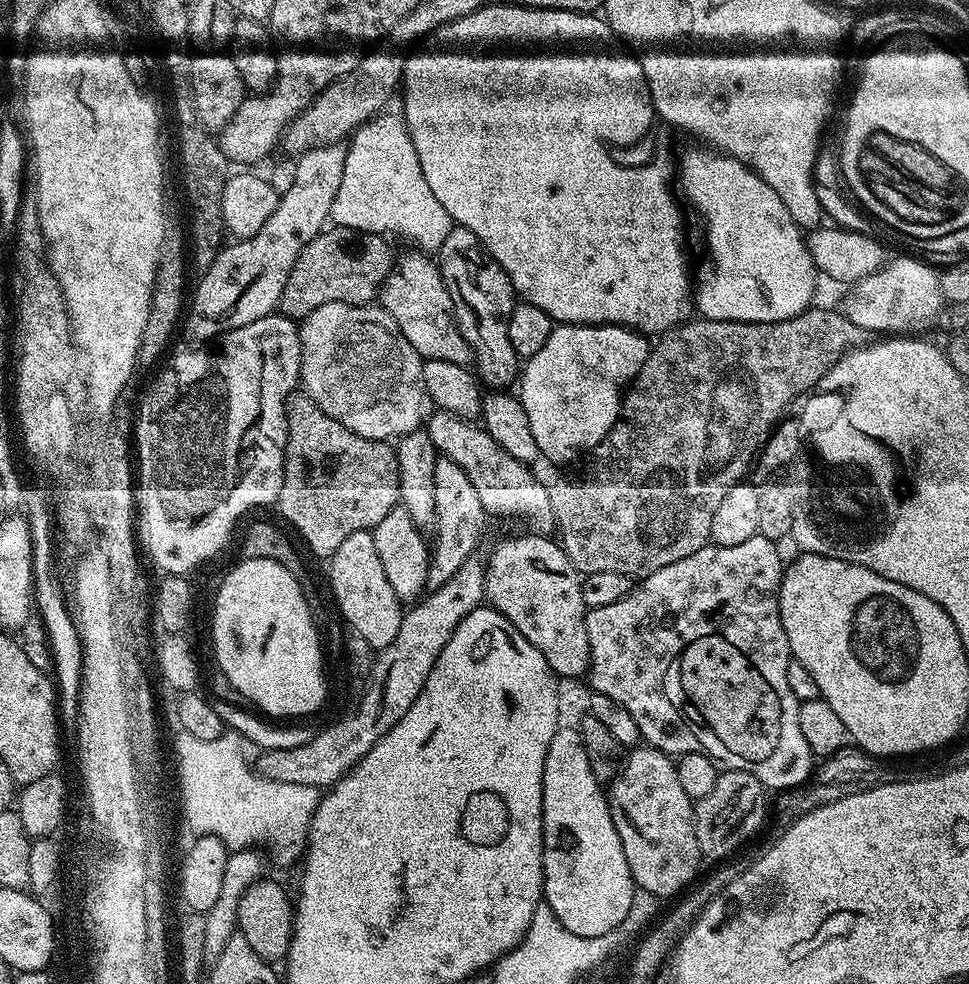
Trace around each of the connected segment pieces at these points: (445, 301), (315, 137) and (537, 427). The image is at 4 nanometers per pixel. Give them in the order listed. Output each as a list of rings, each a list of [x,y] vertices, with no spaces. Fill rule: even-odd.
[[[419,250],[399,253],[392,271],[380,285],[378,304],[398,322],[398,330],[406,337],[406,342],[418,350],[421,360],[454,362],[465,366],[473,363],[472,348],[462,338],[456,325],[456,312],[452,308],[450,290],[446,290],[440,273],[439,263],[431,255]]]
[[[365,51],[360,61],[342,78],[332,80],[288,123],[282,137],[282,148],[293,154],[308,152],[317,144],[339,144],[347,141],[367,120],[389,107],[388,99],[397,95],[404,78],[405,57],[396,52]]]
[[[557,323],[553,327],[546,346],[523,361],[518,376],[518,395],[545,461],[579,461],[606,438],[620,416],[622,393],[642,370],[649,351],[645,333],[620,324]]]

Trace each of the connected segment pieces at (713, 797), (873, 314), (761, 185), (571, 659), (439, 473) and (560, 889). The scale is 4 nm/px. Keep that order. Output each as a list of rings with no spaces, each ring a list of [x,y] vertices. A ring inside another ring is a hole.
[[[724,770],[717,775],[714,790],[695,801],[694,823],[700,855],[705,861],[720,862],[731,857],[764,824],[764,807],[769,807],[764,783],[749,772]]]
[[[911,255],[904,256],[901,260],[885,263],[874,274],[857,280],[847,289],[848,297],[844,300],[842,311],[854,326],[862,326],[870,334],[912,334],[915,328],[924,328],[932,319],[939,317],[942,305],[945,303],[944,295],[940,293],[940,277],[937,269],[932,269],[931,263]]]
[[[696,146],[700,148],[688,148],[680,156],[680,164],[678,160],[678,188],[682,193],[684,191],[683,199],[686,201],[688,199],[688,204],[697,212],[698,215],[704,216],[704,236],[708,239],[708,256],[712,260],[708,260],[700,268],[700,273],[695,273],[694,276],[694,308],[696,308],[701,317],[705,320],[737,320],[738,322],[758,322],[759,324],[769,324],[770,322],[778,322],[779,320],[785,320],[786,318],[794,318],[798,314],[802,314],[807,308],[813,307],[814,300],[812,300],[812,295],[816,292],[816,279],[818,279],[818,273],[816,271],[816,263],[812,260],[812,255],[808,249],[808,242],[805,233],[800,229],[800,227],[794,222],[794,218],[790,218],[790,210],[786,210],[786,202],[782,202],[782,198],[778,198],[778,194],[774,194],[774,190],[770,190],[770,186],[766,186],[766,182],[755,172],[752,168],[747,168],[742,162],[738,162],[733,156],[725,156],[723,152],[715,151],[707,146]]]
[[[544,534],[532,536],[512,536],[504,540],[492,553],[486,556],[484,570],[484,595],[487,603],[503,616],[546,658],[557,677],[580,676],[588,671],[590,662],[590,642],[586,638],[586,611],[582,598],[582,573],[566,558],[564,549],[555,539]]]
[[[443,458],[437,459],[434,466],[434,512],[436,542],[434,540],[430,546],[428,569],[428,588],[432,590],[446,586],[446,582],[450,582],[454,574],[458,574],[458,569],[466,566],[471,556],[477,555],[476,547],[484,536],[484,523],[489,523],[490,520],[488,511],[482,506],[466,470],[462,470],[458,462]]]
[[[561,726],[556,729],[554,739],[550,742],[550,750],[546,750],[546,766],[542,778],[544,793],[542,794],[542,810],[544,811],[544,895],[543,899],[561,923],[572,934],[580,935],[584,939],[598,938],[599,935],[615,933],[630,914],[630,902],[634,902],[634,894],[638,891],[636,880],[630,874],[630,862],[626,862],[626,850],[622,850],[622,838],[618,838],[618,830],[614,826],[614,818],[608,809],[608,797],[605,789],[594,778],[594,770],[590,770],[590,758],[586,758],[586,746],[582,746],[582,738],[575,727]]]

